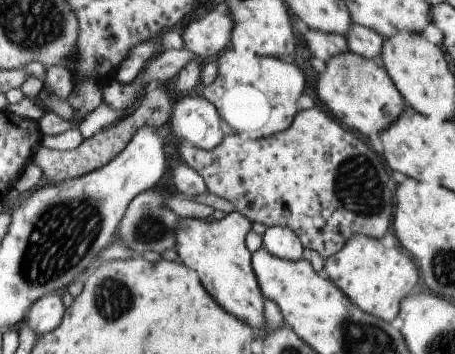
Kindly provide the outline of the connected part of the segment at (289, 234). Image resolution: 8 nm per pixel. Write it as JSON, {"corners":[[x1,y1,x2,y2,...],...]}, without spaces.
{"corners":[[290,226,267,227,262,236,264,247,271,254,284,259,297,260,304,257,304,244,301,237]]}

